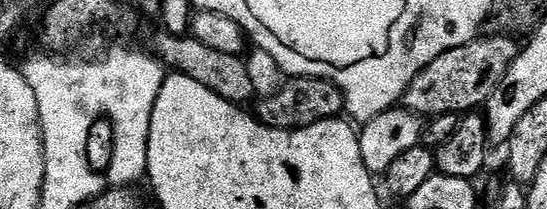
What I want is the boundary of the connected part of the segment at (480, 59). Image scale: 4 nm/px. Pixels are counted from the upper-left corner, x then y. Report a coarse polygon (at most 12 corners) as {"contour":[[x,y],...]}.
{"contour":[[480,35],[429,63],[402,104],[424,119],[486,106],[521,45]]}

